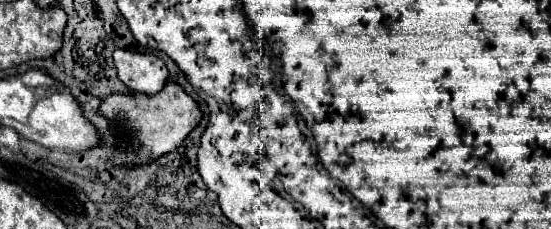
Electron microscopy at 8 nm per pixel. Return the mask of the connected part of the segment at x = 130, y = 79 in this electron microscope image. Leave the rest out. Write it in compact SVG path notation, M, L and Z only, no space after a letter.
M115 49L113 53L119 79L137 93L155 95L165 87L167 67L163 59L151 53L133 53L125 49Z

